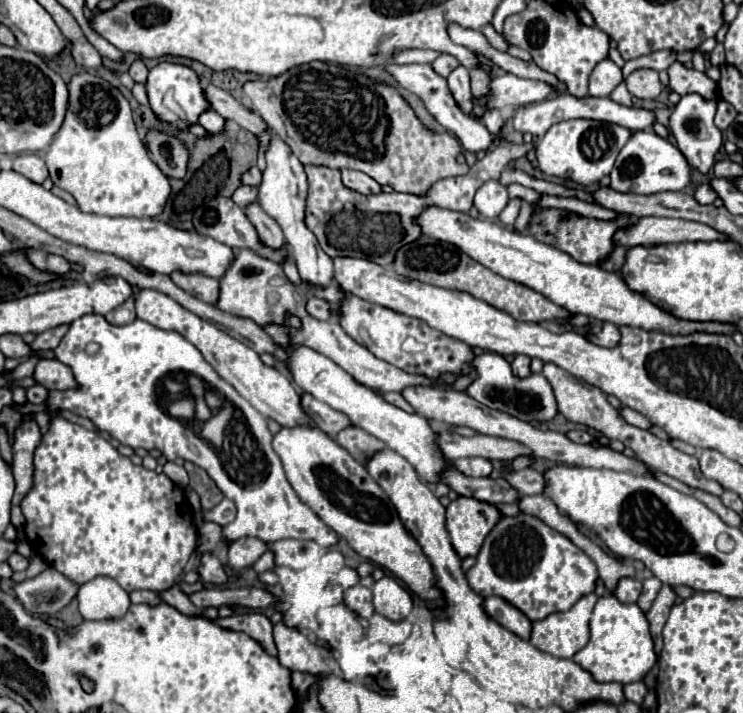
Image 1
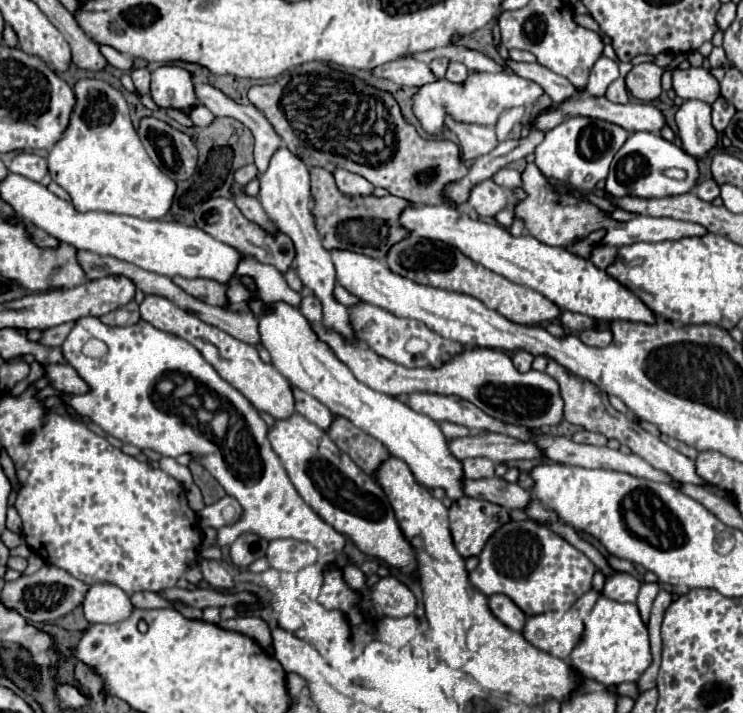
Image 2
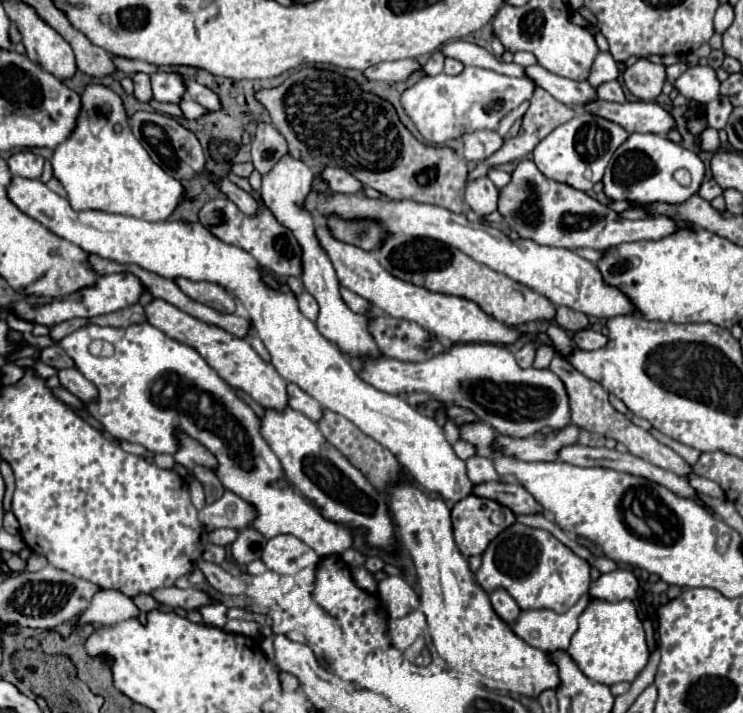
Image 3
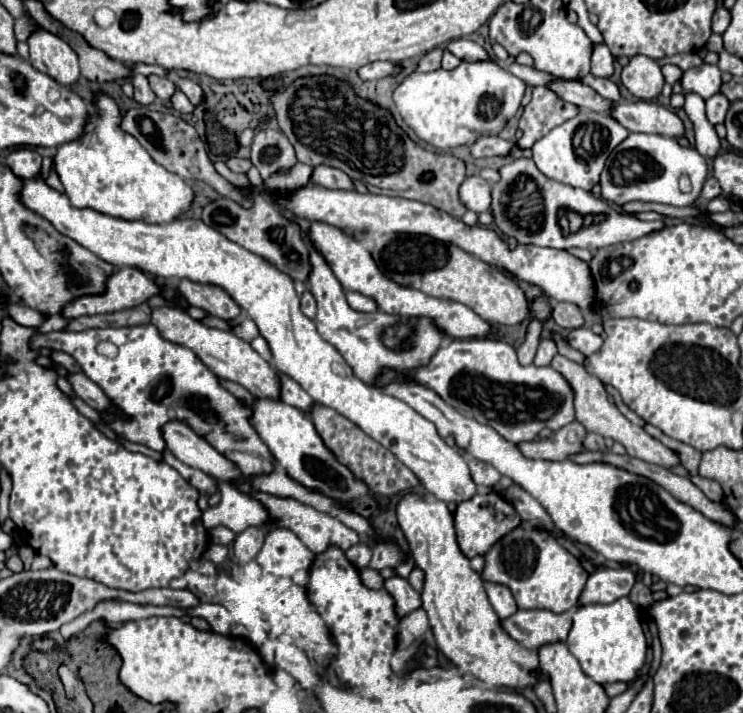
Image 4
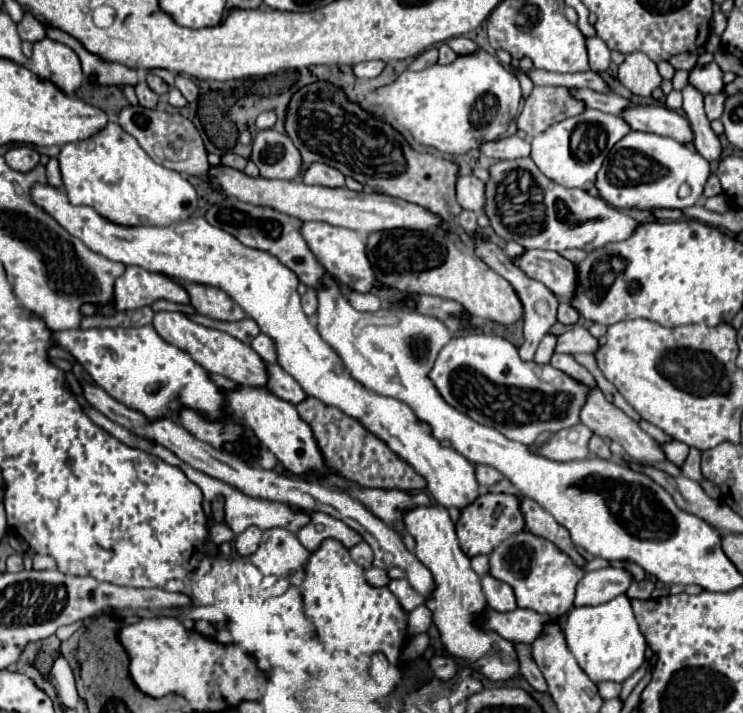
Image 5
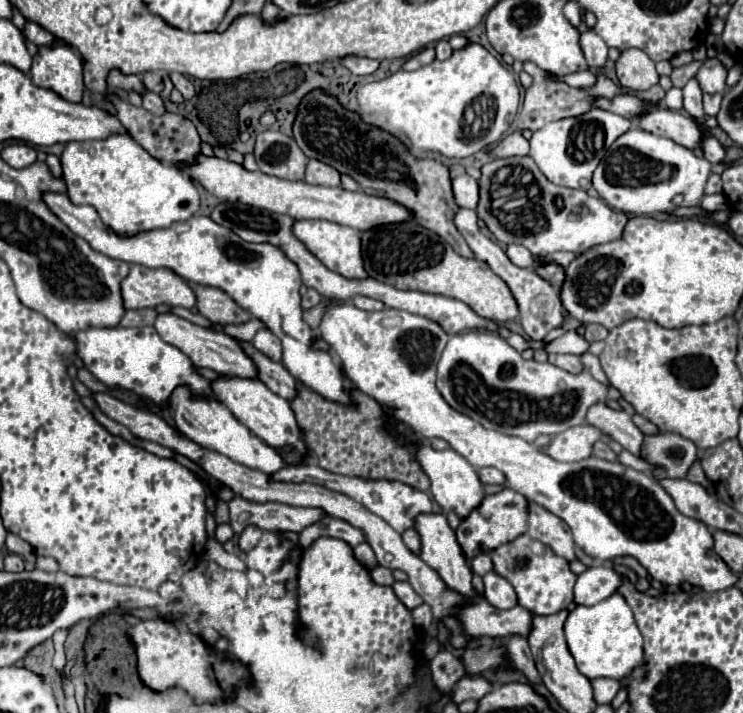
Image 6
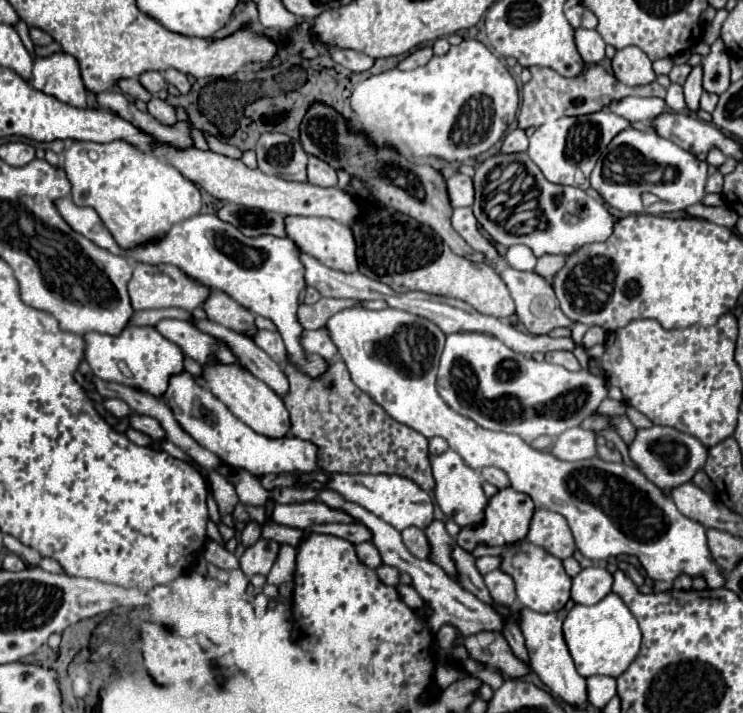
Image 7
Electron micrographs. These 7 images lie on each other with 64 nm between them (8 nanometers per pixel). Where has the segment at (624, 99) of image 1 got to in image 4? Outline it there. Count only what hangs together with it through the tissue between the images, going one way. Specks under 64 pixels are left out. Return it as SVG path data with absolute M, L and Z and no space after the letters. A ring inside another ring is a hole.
M588 74L582 82L586 82L588 86L592 86L602 98L606 98L606 100L610 100L610 102L620 102L620 100L622 100L620 90L618 90L618 86L616 86L612 80L596 80L594 76Z

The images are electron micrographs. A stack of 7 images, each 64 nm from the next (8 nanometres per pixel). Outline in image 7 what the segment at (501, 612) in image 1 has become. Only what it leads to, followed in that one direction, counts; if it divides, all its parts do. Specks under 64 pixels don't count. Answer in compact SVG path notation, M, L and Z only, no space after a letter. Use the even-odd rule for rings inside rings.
M492 570L484 576L484 582L490 590L490 596L496 604L510 608L516 602L516 592L514 592L514 582L508 574L502 570Z

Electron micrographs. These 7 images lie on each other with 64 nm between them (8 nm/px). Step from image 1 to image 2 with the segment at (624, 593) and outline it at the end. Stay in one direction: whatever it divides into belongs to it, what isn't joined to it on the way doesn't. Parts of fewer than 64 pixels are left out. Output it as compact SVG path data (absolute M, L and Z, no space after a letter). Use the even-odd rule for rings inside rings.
M620 572L606 578L606 586L602 594L616 602L634 602L638 596L638 590L640 590L640 582L634 576Z

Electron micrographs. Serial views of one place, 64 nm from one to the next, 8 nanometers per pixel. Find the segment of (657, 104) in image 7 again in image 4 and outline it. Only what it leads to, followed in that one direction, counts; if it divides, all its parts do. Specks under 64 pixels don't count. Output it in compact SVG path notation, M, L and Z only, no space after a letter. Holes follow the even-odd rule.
M554 78L546 84L554 94L558 94L564 102L570 102L578 108L590 108L596 112L610 112L612 102L604 100L596 90L578 82L578 80L560 80Z

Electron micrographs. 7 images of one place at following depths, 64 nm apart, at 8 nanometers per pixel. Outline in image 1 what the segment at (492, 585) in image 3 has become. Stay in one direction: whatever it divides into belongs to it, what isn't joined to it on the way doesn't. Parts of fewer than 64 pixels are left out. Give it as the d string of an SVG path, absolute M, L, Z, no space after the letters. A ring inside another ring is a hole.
M520 512L518 516L502 516L498 524L490 530L476 556L476 564L466 572L466 580L470 588L482 598L500 596L508 604L524 612L532 622L538 622L554 612L564 612L572 608L582 596L594 592L598 570L590 556L586 556L570 538L546 526L540 518Z

